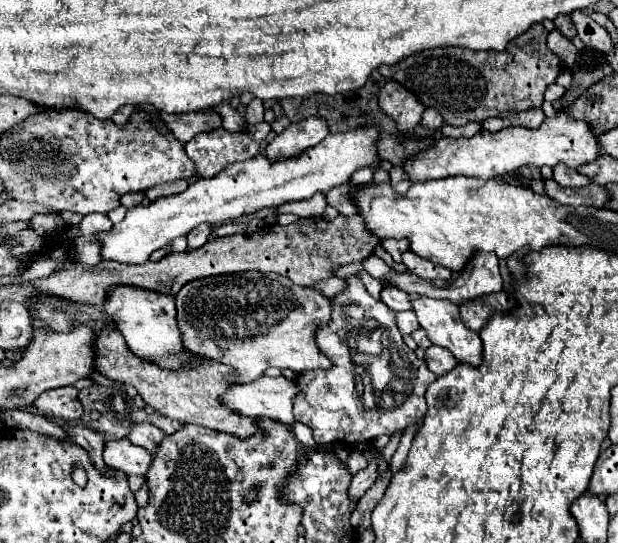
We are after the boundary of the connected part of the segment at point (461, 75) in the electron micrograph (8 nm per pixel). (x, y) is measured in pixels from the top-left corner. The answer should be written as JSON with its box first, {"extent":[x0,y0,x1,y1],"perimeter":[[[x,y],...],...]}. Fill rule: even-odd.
{"extent":[378,26,564,126],"perimeter":[[[530,26],[530,30],[514,38],[504,52],[470,52],[454,46],[432,48],[412,54],[398,64],[380,66],[378,72],[386,80],[400,82],[426,108],[436,108],[450,126],[484,122],[506,110],[522,112],[542,106],[546,86],[556,82],[558,74],[564,70],[562,60],[546,46],[546,34],[548,30],[544,26]]]}

